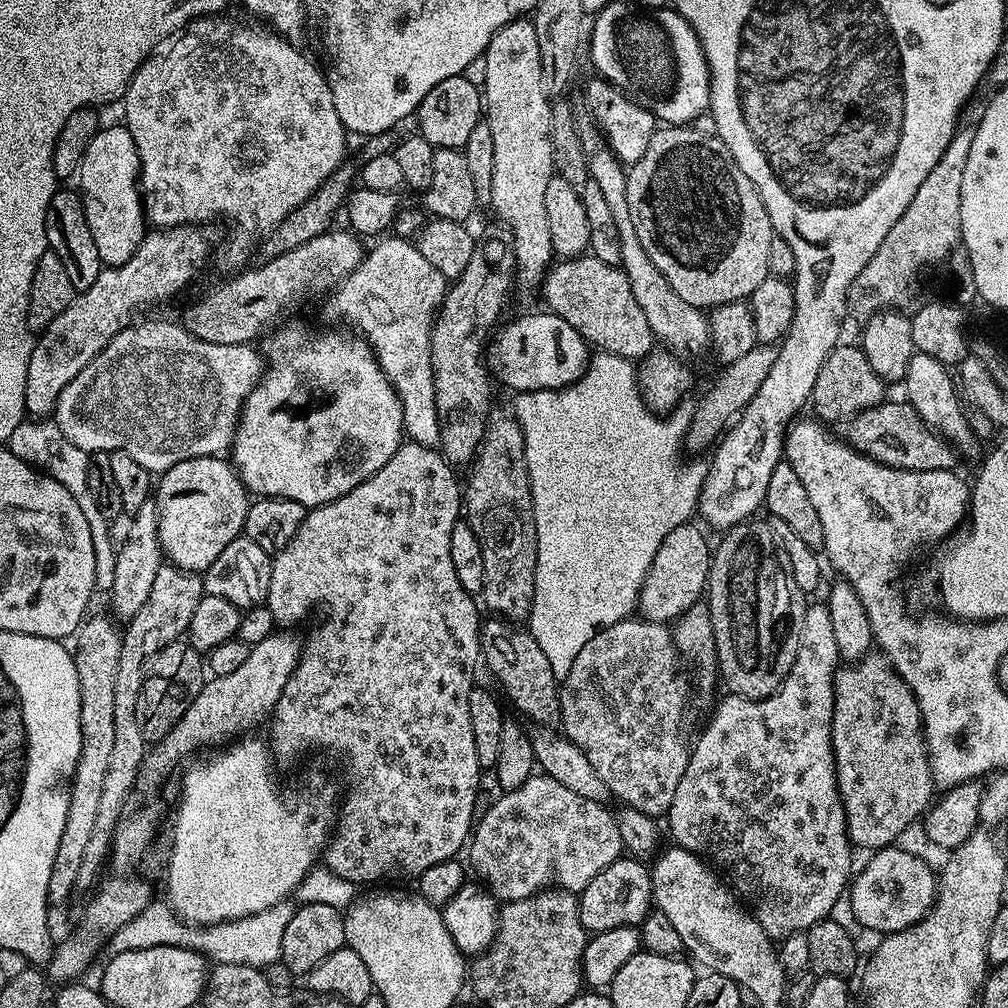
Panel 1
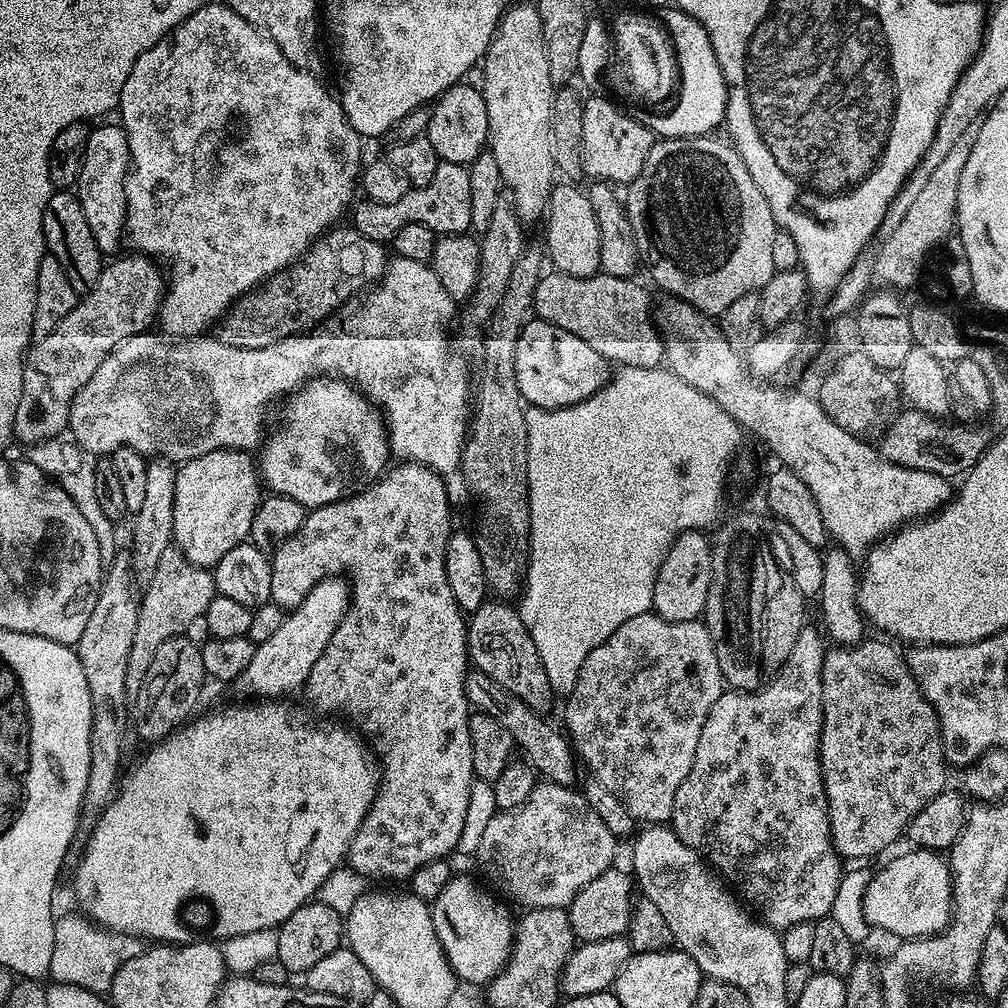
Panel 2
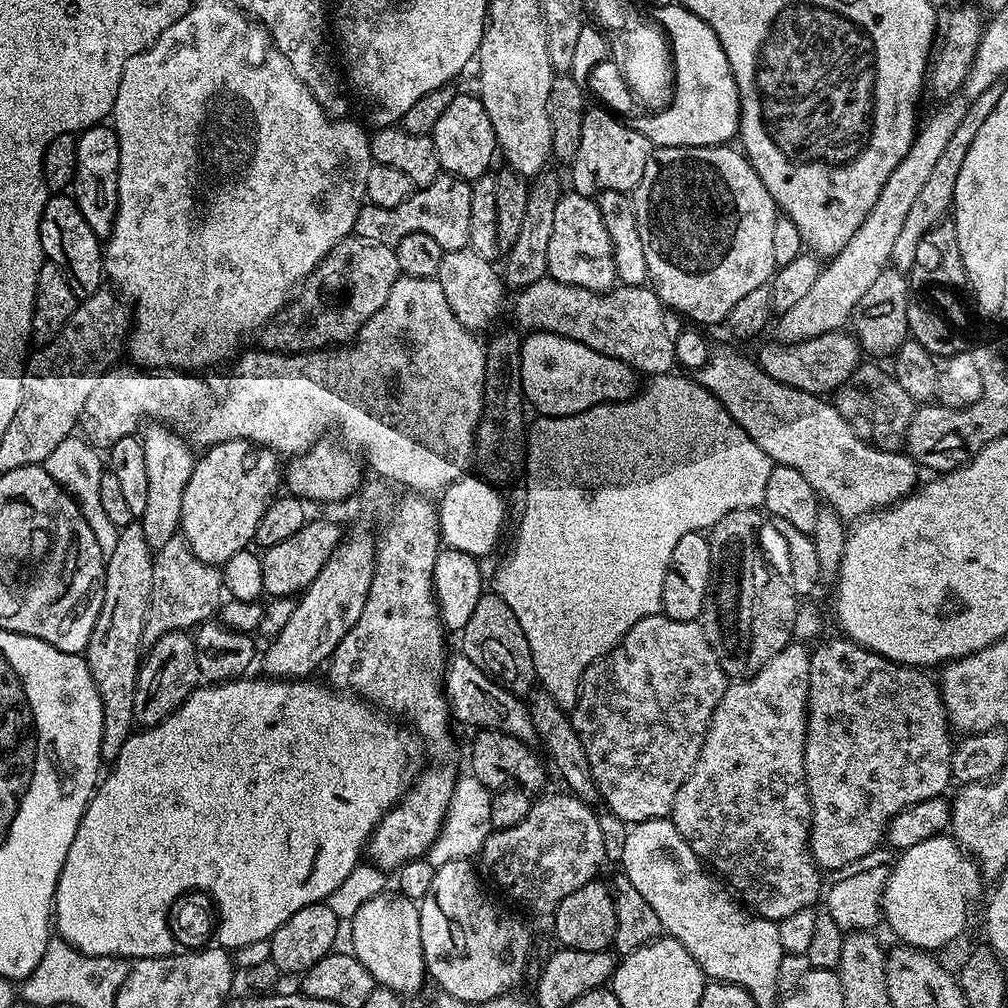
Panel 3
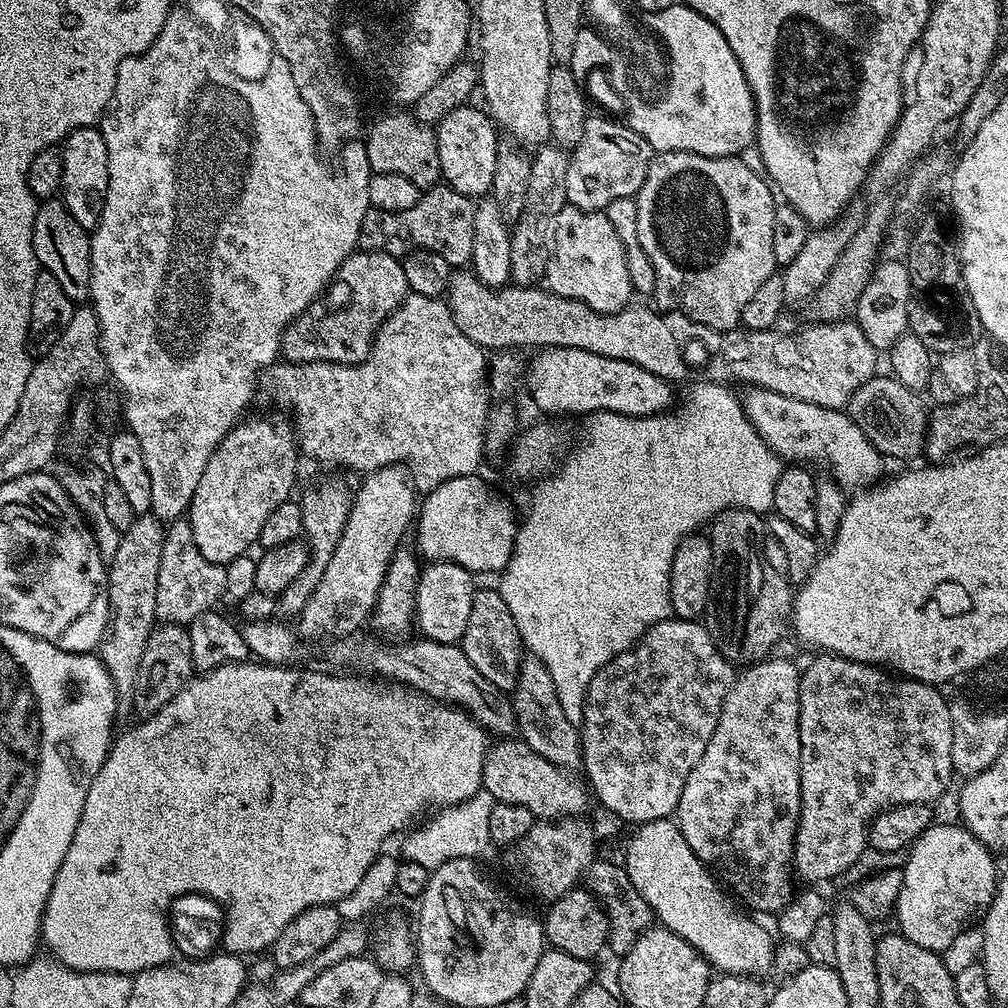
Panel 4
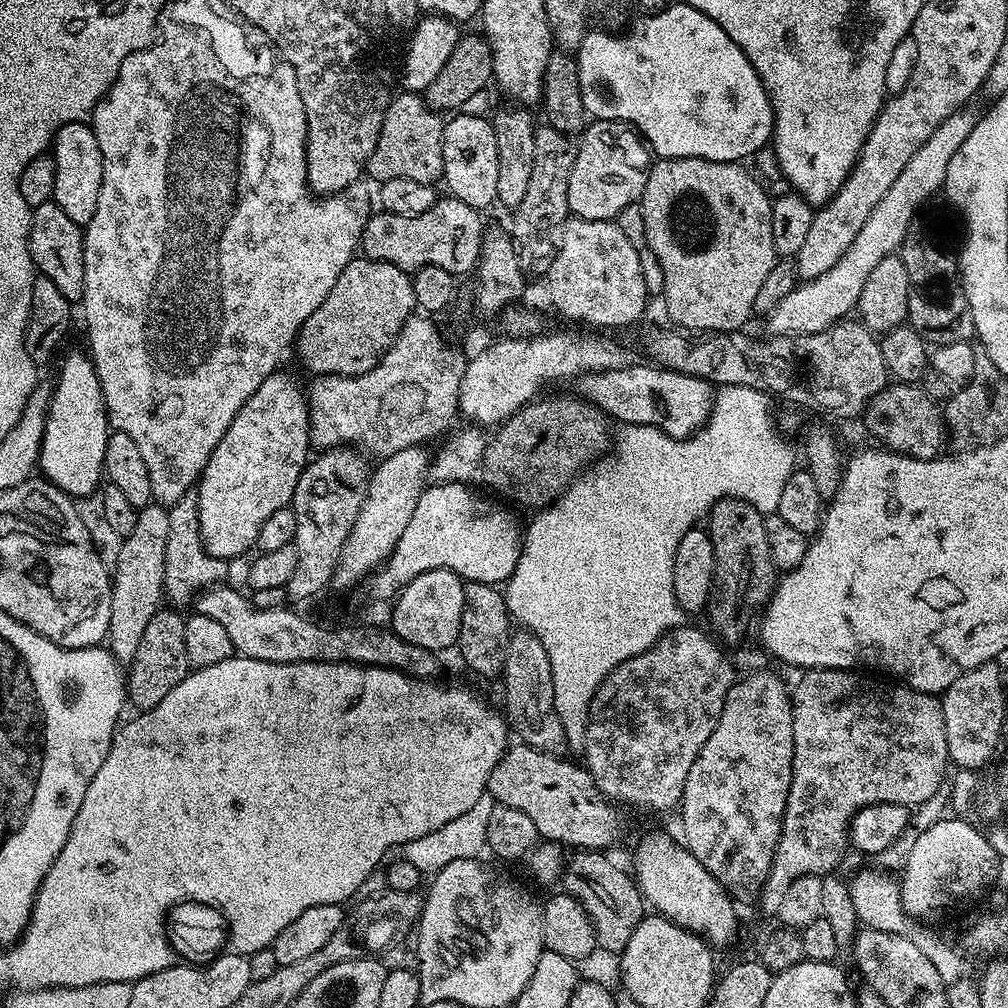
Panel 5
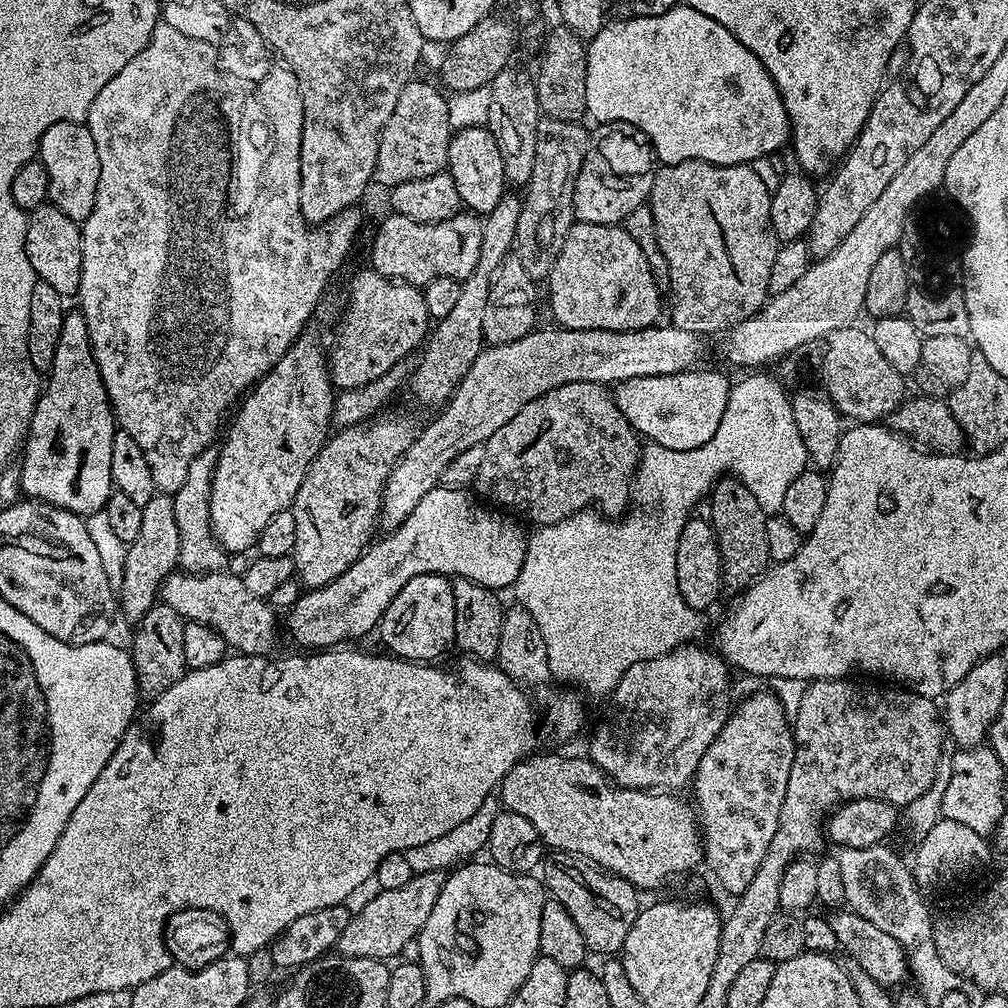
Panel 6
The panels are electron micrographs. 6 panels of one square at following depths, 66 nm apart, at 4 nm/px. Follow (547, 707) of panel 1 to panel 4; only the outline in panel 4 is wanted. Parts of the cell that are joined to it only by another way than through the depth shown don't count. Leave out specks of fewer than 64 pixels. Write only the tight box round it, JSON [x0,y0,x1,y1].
[462,587,522,693]

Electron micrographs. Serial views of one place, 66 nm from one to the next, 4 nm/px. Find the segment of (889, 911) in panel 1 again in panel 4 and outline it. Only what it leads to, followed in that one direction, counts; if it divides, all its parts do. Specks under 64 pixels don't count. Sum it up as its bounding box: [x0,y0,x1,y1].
[894,823,998,954]

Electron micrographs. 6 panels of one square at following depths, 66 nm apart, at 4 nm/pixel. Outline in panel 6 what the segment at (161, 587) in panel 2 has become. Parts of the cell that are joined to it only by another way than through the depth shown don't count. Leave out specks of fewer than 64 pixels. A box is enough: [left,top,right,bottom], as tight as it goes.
[171,446,229,576]

